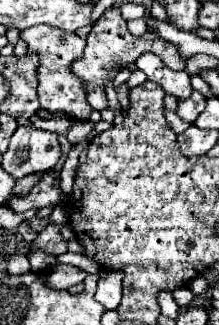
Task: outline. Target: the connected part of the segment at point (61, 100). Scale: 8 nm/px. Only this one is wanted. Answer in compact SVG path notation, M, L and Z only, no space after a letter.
M35 25L29 27L25 31L21 31L19 39L23 39L27 43L27 55L37 55L39 57L39 67L37 67L37 95L39 95L39 103L43 109L53 111L53 113L63 113L71 119L79 119L85 121L91 115L91 105L87 103L87 83L77 77L71 71L71 65L81 59L83 49L85 49L85 39L81 39L75 33L67 33L61 31L57 27L51 25Z

